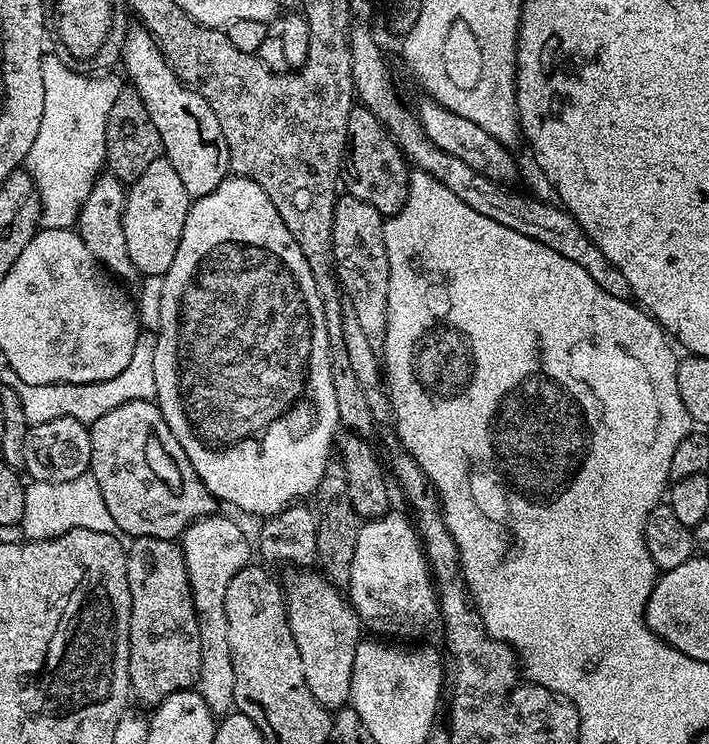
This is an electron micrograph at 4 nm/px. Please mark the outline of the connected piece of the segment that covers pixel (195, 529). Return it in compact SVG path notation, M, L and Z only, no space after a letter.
M220 515L195 520L178 540L186 562L200 639L200 677L195 687L216 718L227 716L236 702L234 662L230 658L230 625L226 623L226 586L230 586L230 578L234 578L238 570L248 567L254 556L253 541L252 544L248 541L247 534L230 517Z

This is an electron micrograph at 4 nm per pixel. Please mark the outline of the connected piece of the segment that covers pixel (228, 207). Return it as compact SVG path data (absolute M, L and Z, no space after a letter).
M229 174L210 194L195 197L191 201L186 214L186 226L182 226L182 242L178 242L178 254L174 258L174 262L170 262L170 270L164 273L162 283L164 285L160 288L160 328L158 327L156 332L156 349L154 350L155 401L160 405L160 413L164 415L164 421L170 426L174 438L182 446L190 466L194 466L198 478L202 478L202 482L210 490L210 494L216 497L217 501L224 503L225 500L226 503L233 504L234 507L241 508L244 512L253 512L254 515L260 516L259 518L273 516L275 512L281 512L289 504L299 501L301 498L311 497L315 493L316 487L322 482L322 474L326 470L326 466L333 459L334 441L337 439L338 429L341 427L338 418L338 406L334 400L334 381L330 379L330 346L326 334L326 318L322 310L322 298L318 294L318 286L314 286L314 274L310 274L310 266L306 262L298 242L294 242L290 230L286 230L286 222L282 222L278 210L274 210L274 202L270 202L270 198L266 198L266 190L262 190L262 186L258 186L258 182L254 182L250 178Z

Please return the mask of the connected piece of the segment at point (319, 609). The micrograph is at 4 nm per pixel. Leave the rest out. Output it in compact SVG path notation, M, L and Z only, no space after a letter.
M300 572L289 578L288 588L286 584L288 621L290 634L294 634L294 646L298 646L298 654L302 654L302 674L306 678L306 686L310 686L310 694L314 694L322 707L335 710L347 705L352 695L354 654L362 643L362 625L360 615L346 599L345 593L327 575L317 572Z

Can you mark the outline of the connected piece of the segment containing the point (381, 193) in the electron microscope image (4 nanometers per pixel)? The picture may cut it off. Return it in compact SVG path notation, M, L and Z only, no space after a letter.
M363 106L353 107L348 119L348 146L346 159L342 165L342 184L347 195L362 202L370 202L374 210L389 218L396 216L404 208L408 198L408 178L410 165L400 153L400 148L392 141L392 135Z

